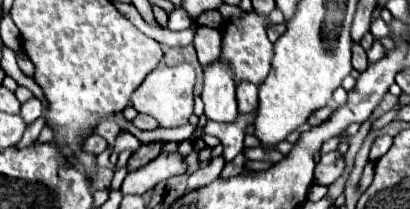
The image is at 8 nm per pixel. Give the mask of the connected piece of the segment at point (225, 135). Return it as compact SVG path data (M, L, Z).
M251 113L247 117L239 115L239 121L235 121L235 125L231 125L231 123L213 123L213 121L207 123L205 133L219 137L221 143L223 143L223 159L225 159L225 163L233 161L241 153L245 127L253 123L253 117L255 117L255 113Z

